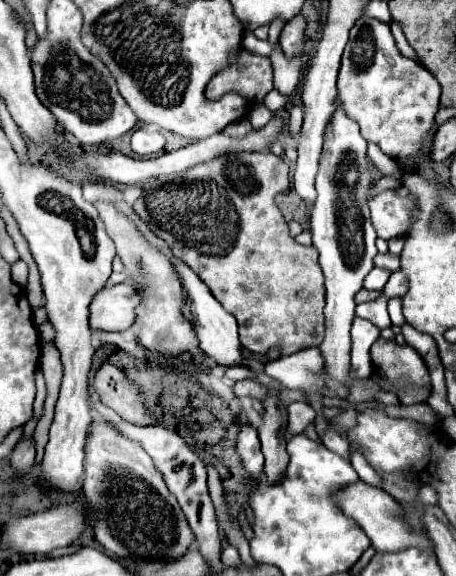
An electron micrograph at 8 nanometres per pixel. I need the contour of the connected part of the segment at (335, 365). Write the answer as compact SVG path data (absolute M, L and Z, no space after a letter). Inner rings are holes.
M342 104L338 108L326 128L324 148L320 158L320 170L316 176L318 198L310 216L312 244L320 252L320 266L326 278L326 332L324 342L320 344L324 370L326 374L348 386L350 380L350 326L354 320L354 296L364 286L364 278L374 268L376 256L376 232L370 222L370 210L366 200L370 196L372 170L366 158L366 140L360 136L358 124L346 116Z

